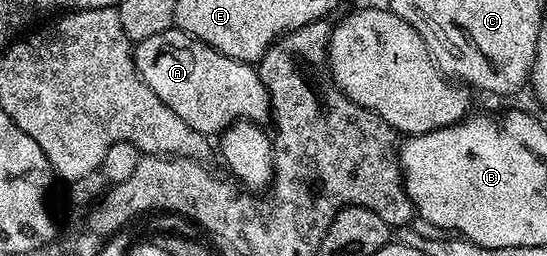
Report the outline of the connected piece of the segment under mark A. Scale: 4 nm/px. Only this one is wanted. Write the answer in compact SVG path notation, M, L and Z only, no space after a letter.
M172 29L165 33L156 33L154 37L145 37L145 41L134 44L135 68L139 70L139 76L189 125L194 131L199 131L205 137L215 137L224 129L236 123L238 119L247 119L251 123L266 124L271 119L271 94L261 81L258 70L250 63L242 63L233 57L225 57L217 49L213 49L208 43L194 39L185 31Z

